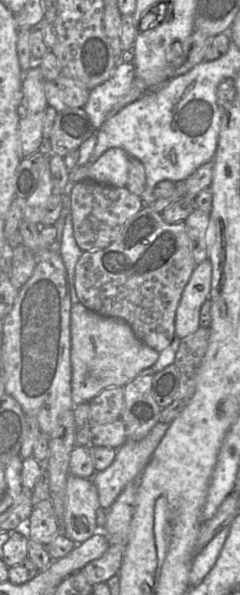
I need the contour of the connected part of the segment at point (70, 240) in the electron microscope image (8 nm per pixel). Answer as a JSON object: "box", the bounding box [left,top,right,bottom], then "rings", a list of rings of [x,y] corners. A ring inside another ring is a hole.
{"box":[56,213,82,304],"rings":[[[71,213],[65,219],[61,242],[56,245],[67,273],[68,290],[71,297],[71,302],[76,304],[79,299],[76,295],[74,280],[75,267],[82,254],[82,250],[78,247],[73,234],[73,223]]]}

